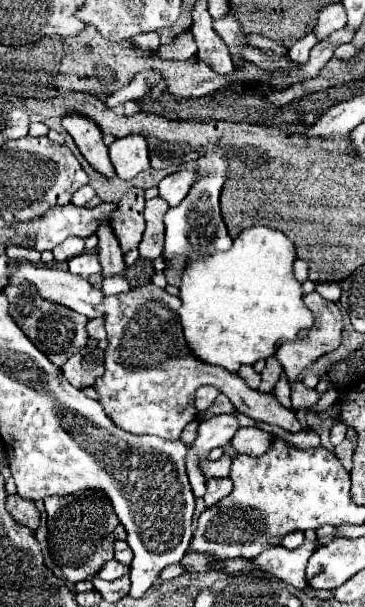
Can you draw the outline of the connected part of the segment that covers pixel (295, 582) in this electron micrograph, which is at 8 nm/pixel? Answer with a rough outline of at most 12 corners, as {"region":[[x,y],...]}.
{"region":[[315,531],[299,549],[265,549],[251,559],[257,571],[307,591],[305,567],[315,551]]}

